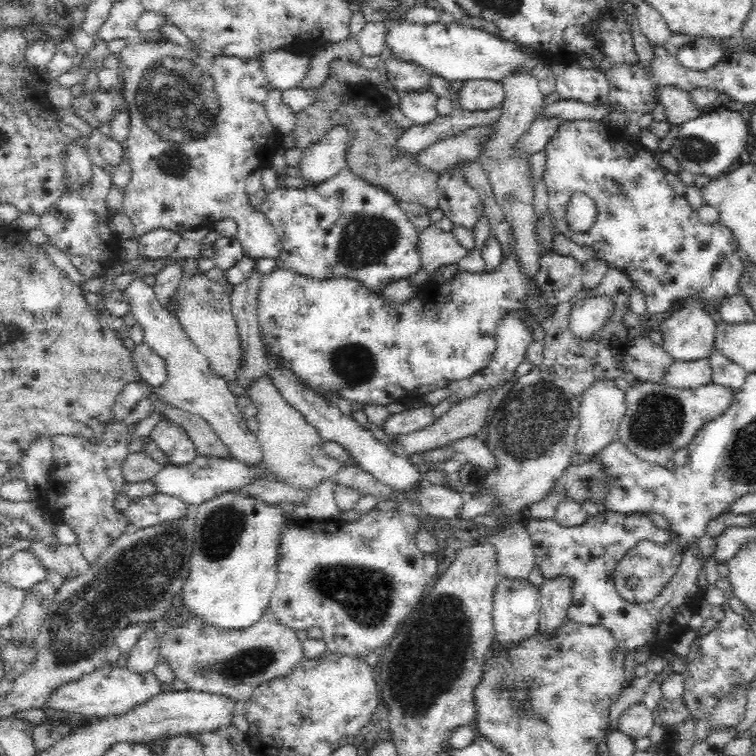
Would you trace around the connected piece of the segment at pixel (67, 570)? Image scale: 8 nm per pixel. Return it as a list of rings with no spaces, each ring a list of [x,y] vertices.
[[[34,540],[28,552],[32,553],[46,570],[57,571],[65,580],[85,574],[92,566],[83,557],[82,551],[77,544],[54,550],[50,548],[50,545],[46,545],[42,541]]]

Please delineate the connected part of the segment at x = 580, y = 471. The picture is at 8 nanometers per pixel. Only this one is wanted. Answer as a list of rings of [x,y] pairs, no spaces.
[[[594,458],[587,463],[570,464],[552,491],[559,491],[562,498],[568,497],[581,505],[588,498],[598,504],[602,494],[606,494],[606,475],[598,468]]]

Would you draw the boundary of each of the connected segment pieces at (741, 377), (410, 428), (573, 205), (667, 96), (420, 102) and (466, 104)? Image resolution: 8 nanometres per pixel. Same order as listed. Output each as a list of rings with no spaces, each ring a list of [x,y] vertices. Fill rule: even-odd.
[[[714,348],[707,357],[712,369],[712,380],[722,386],[730,386],[734,393],[745,383],[747,372],[736,362],[732,362],[721,350]]]
[[[427,405],[406,409],[403,412],[391,414],[381,428],[386,434],[410,434],[422,430],[434,422],[432,406]]]
[[[575,192],[566,204],[566,220],[568,228],[575,234],[586,234],[595,223],[597,207],[586,193]]]
[[[667,86],[661,90],[659,103],[665,109],[669,126],[682,125],[688,119],[698,118],[703,112],[692,103],[688,91]]]
[[[428,89],[422,92],[405,92],[400,96],[400,111],[408,120],[422,126],[438,118],[437,97]]]
[[[493,79],[463,81],[460,89],[462,107],[468,111],[486,111],[501,108],[505,92],[500,82]]]

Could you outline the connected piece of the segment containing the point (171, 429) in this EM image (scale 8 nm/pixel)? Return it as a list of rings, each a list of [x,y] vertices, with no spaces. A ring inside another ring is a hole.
[[[170,419],[158,422],[149,436],[169,455],[169,464],[190,462],[198,455],[184,428]]]

